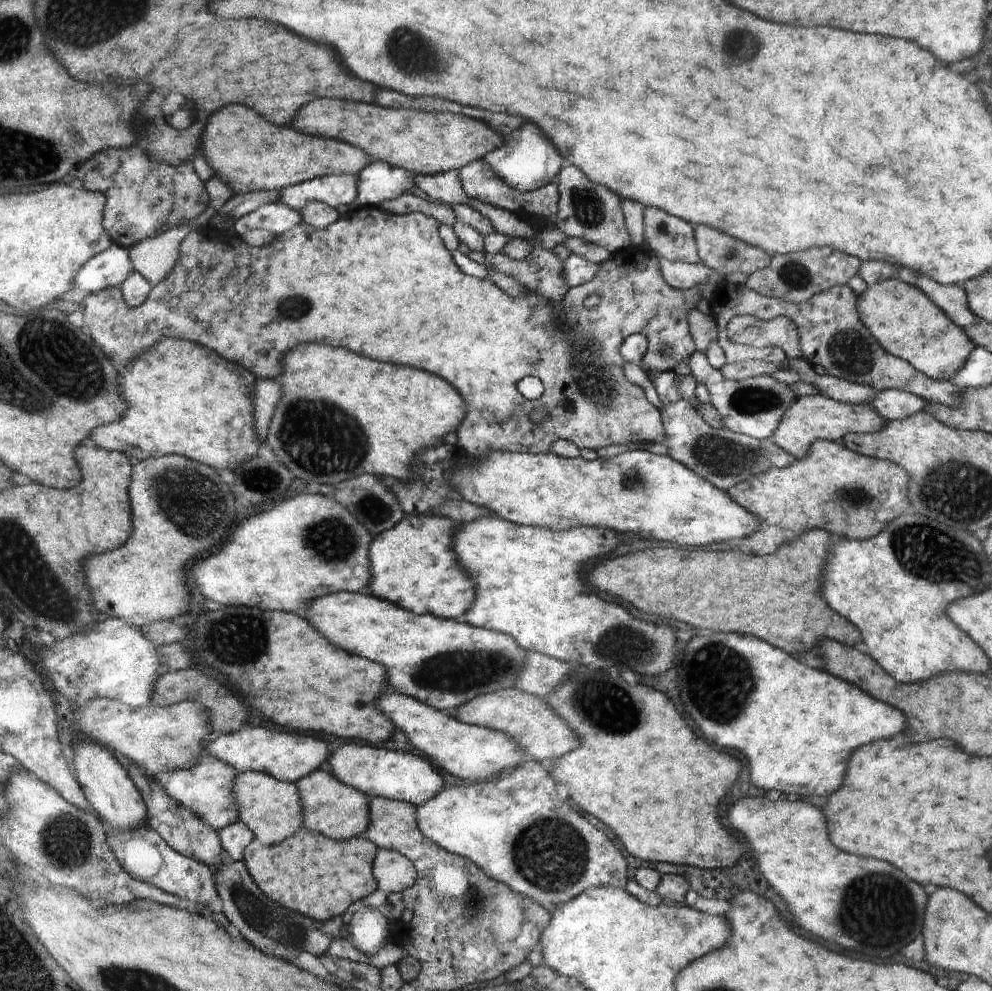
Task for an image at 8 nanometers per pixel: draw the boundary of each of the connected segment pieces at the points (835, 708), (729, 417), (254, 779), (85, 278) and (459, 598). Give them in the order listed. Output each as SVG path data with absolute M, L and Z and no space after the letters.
M710 634L710 636L696 636L692 638L688 644L688 674L686 674L686 648L682 652L682 662L678 662L676 670L678 670L678 686L680 686L680 700L686 706L688 714L696 720L696 724L700 726L700 730L704 732L704 736L714 742L720 744L722 748L732 748L732 750L740 750L750 764L750 778L752 784L762 788L762 790L780 790L786 794L798 794L798 796L818 796L818 798L828 798L832 794L836 794L840 790L840 786L844 784L846 778L846 766L850 756L854 754L856 748L870 744L874 740L880 738L892 738L896 734L902 734L908 726L908 718L903 712L885 703L880 699L875 699L869 693L866 693L853 683L849 683L845 679L840 680L836 675L832 676L828 671L814 668L808 668L804 664L800 664L794 656L786 654L780 648L774 648L770 644L766 644L764 640L756 640L754 636L742 636L742 634Z
M702 351L694 352L689 362L691 374L707 388L709 402L716 407L723 426L731 431L758 440L771 439L782 417L797 398L790 385L773 379L770 375L741 381L725 379L718 369L714 369L710 365Z
M244 771L237 778L239 820L244 821L262 845L275 845L292 837L303 826L303 800L294 781L284 781L268 773Z
M114 244L82 268L74 289L84 289L89 294L104 289L119 290L134 270L136 268L130 251Z
M420 513L414 516L402 517L402 520L390 530L381 532L374 537L370 546L371 584L367 588L370 595L396 603L406 610L416 614L433 614L436 617L454 619L462 622L465 614L475 604L477 584L465 573L454 550L456 526L450 518L440 514Z

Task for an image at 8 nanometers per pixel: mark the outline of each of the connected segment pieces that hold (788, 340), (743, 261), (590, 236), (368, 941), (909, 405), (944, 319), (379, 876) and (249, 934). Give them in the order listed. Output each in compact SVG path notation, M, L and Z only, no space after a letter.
M736 315L728 322L727 339L749 347L780 346L788 359L804 359L798 326L787 316L764 321L752 315Z
M710 226L696 228L700 262L726 279L743 280L769 266L772 256Z
M565 164L556 178L560 190L560 202L557 205L556 225L569 237L578 237L586 242L603 246L612 254L623 252L632 245L627 230L622 198L607 186L591 181L590 178L572 164Z
M361 908L348 920L349 941L364 954L376 954L388 942L388 923L380 909Z
M882 389L870 403L886 420L895 421L914 417L926 409L926 400L898 389Z
M888 279L867 287L857 298L862 322L881 346L930 378L948 381L965 368L976 348L963 328L916 286Z
M377 849L373 874L378 888L386 895L415 889L418 878L417 867L409 858L388 849Z
M228 851L224 852L223 856L225 861L214 872L219 894L225 904L224 914L231 918L236 934L246 938L260 950L266 950L266 954L274 954L276 958L282 958L282 960L288 960L290 956L290 963L300 950L310 952L316 957L328 951L330 943L339 937L344 924L343 916L336 916L327 921L317 921L288 910L281 904L271 901L256 886L242 861L236 860Z

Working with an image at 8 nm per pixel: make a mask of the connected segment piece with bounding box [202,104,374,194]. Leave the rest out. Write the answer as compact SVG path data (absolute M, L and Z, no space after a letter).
M240 104L226 106L226 110L222 110L222 114L213 114L205 132L202 151L207 154L210 162L214 165L216 174L234 187L237 194L254 191L279 191L326 175L357 175L366 166L370 166L370 162L374 162L371 160L371 156L360 147L338 139L301 133L292 126L266 122L252 108L246 108Z

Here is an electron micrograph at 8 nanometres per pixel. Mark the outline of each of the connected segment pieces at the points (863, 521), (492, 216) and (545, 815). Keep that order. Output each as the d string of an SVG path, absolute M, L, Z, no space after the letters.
M820 440L814 442L804 459L795 460L783 469L771 466L759 477L750 477L726 492L761 520L761 528L752 537L746 538L752 542L754 554L774 554L780 546L796 541L814 529L827 530L842 539L866 540L876 537L886 524L894 522L910 506L910 500L906 496L909 486L910 474L904 467L884 459L858 454L841 442Z
M470 199L469 204L492 223L496 233L510 237L522 237L526 240L528 237L532 240L532 237L538 234L538 230L530 228L526 222L518 219L515 213L508 209L501 209L478 199Z
M530 758L516 767L516 770L508 770L504 777L496 780L480 782L480 784L462 784L462 786L448 786L441 790L436 797L428 801L425 805L417 808L417 826L419 832L425 834L430 840L445 847L451 853L470 859L475 865L481 867L485 873L497 879L500 883L506 883L509 887L517 890L520 894L526 895L531 901L538 902L540 906L546 907L553 913L556 909L581 895L586 889L594 887L620 887L625 889L626 878L628 878L628 864L620 850L614 846L614 842L596 826L592 826L582 814L578 814L568 802L564 802L556 795L555 782L544 764Z

